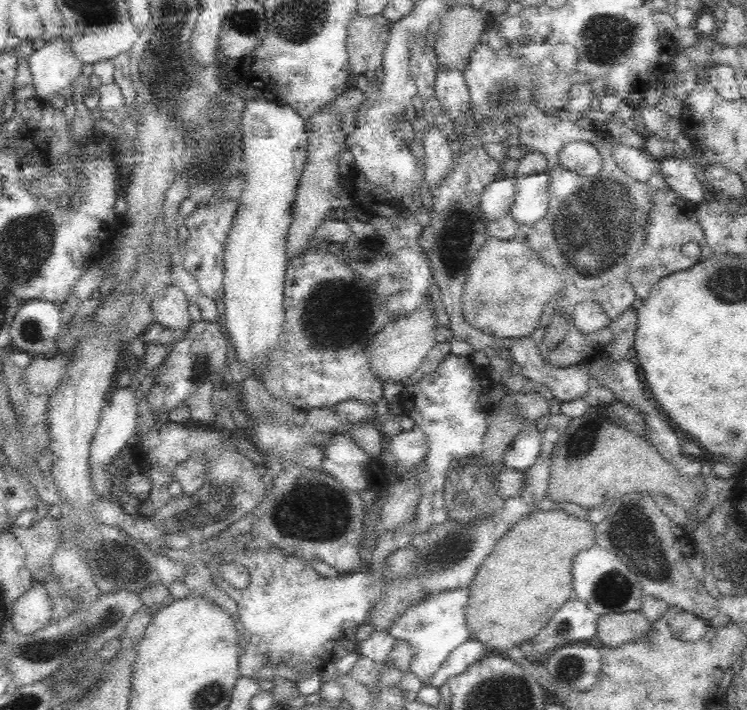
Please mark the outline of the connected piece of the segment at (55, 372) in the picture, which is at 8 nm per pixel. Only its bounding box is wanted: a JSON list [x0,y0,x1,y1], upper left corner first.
[23,352,68,396]

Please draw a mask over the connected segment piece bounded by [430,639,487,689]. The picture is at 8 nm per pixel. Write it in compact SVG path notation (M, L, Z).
M471 639L466 640L461 646L448 654L438 672L430 678L430 685L439 689L443 684L447 684L449 678L462 674L471 664L480 660L480 657L485 656L486 653L487 651L481 643Z

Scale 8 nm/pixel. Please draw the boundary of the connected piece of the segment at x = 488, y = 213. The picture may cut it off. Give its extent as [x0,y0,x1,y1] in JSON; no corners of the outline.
[479,176,516,223]

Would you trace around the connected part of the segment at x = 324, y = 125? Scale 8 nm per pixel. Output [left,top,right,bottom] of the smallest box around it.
[286,105,356,258]

